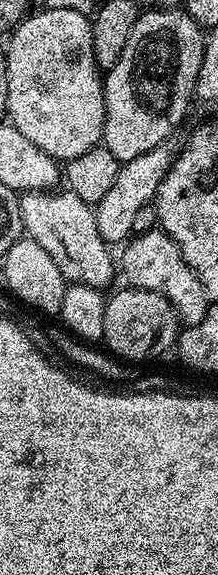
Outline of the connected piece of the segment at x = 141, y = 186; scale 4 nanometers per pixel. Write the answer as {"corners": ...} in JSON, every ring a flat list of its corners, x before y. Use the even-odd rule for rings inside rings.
{"corners":[[164,144,120,165,117,180,113,180,113,188,109,188,108,195,93,207,97,232,101,232,108,244,123,244,128,241,137,212,154,203,155,194,161,188,161,180,165,180,171,163,175,161,176,153,176,147]]}

